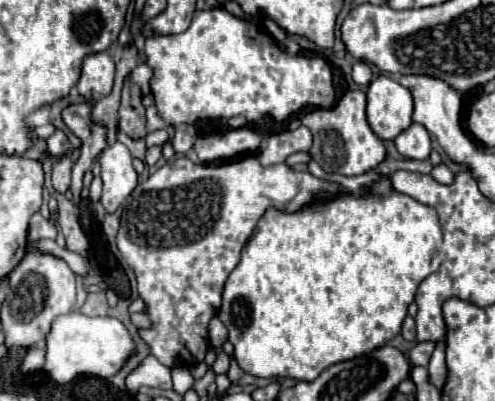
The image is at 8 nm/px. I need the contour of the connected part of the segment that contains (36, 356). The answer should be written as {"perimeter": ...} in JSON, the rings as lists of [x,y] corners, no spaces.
{"perimeter":[[[29,348],[21,362],[21,372],[33,374],[33,372],[41,370],[43,364],[45,364],[45,348]]]}

